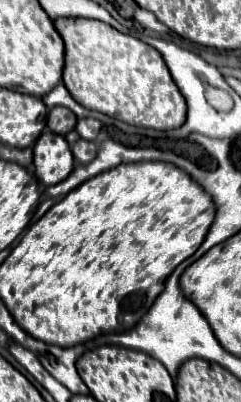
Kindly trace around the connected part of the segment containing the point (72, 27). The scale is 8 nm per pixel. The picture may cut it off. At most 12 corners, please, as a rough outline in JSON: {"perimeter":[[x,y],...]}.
{"perimeter":[[57,19],[77,103],[141,127],[185,123],[157,49]]}

